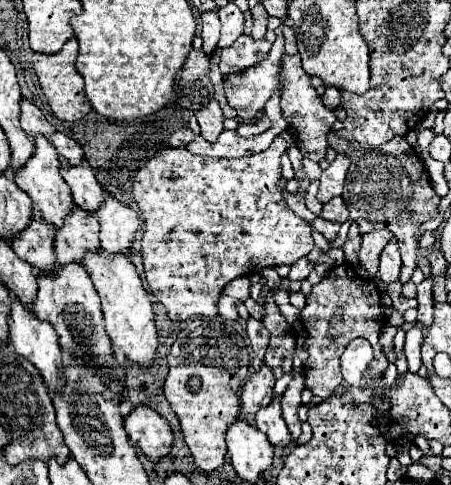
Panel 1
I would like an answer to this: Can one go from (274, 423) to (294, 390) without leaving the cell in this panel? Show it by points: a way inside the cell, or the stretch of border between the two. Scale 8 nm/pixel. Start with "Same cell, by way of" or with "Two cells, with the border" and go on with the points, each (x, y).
Two cells, with the border (282, 397), (282, 416), (283, 419), (285, 419), (287, 427), (289, 428), (289, 433), (293, 443)

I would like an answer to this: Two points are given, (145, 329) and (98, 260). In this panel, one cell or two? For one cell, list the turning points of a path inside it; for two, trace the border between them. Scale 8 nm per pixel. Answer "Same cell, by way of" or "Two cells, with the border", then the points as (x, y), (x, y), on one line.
Same cell, by way of (112, 289)

